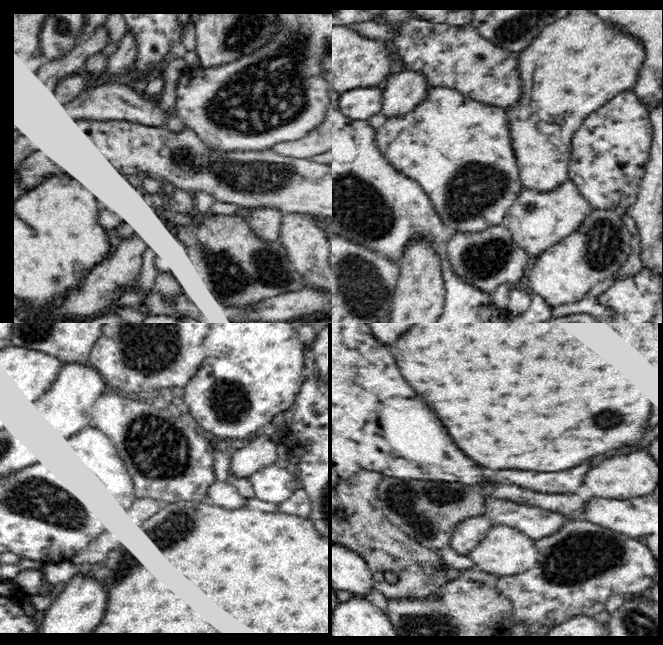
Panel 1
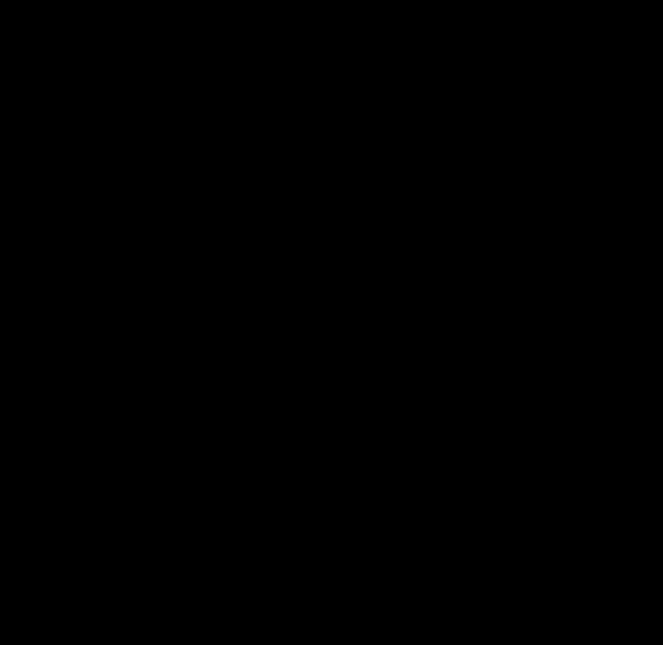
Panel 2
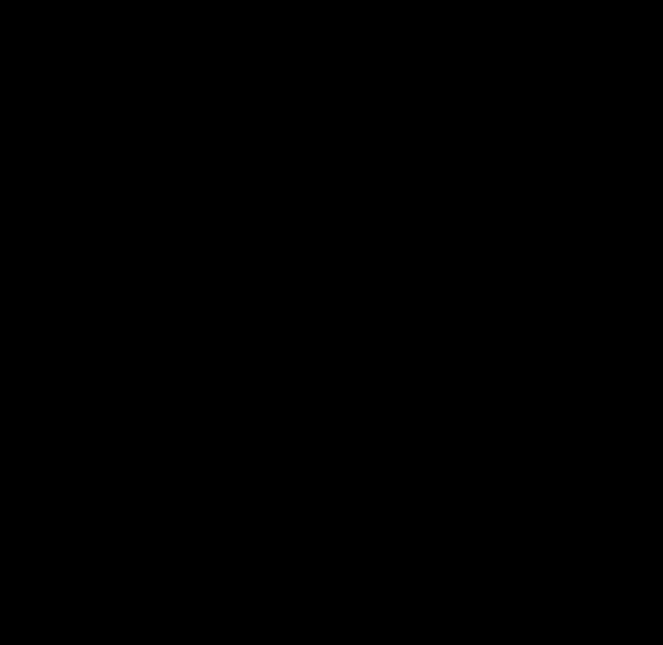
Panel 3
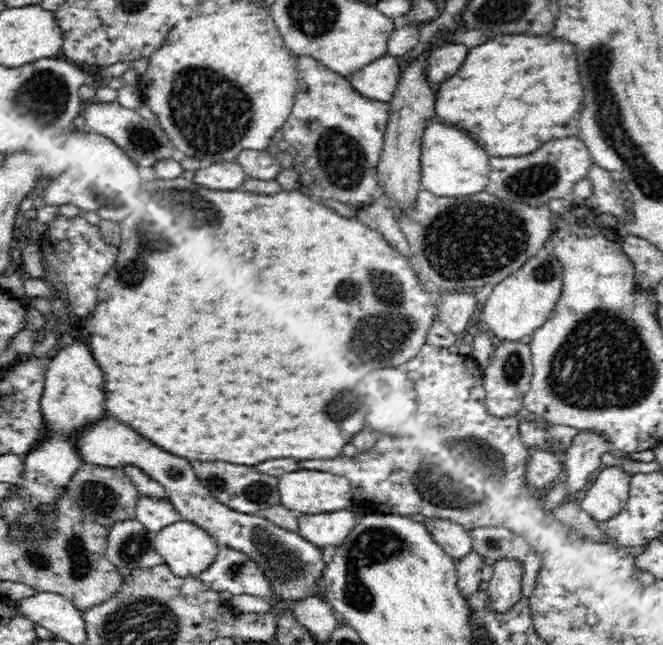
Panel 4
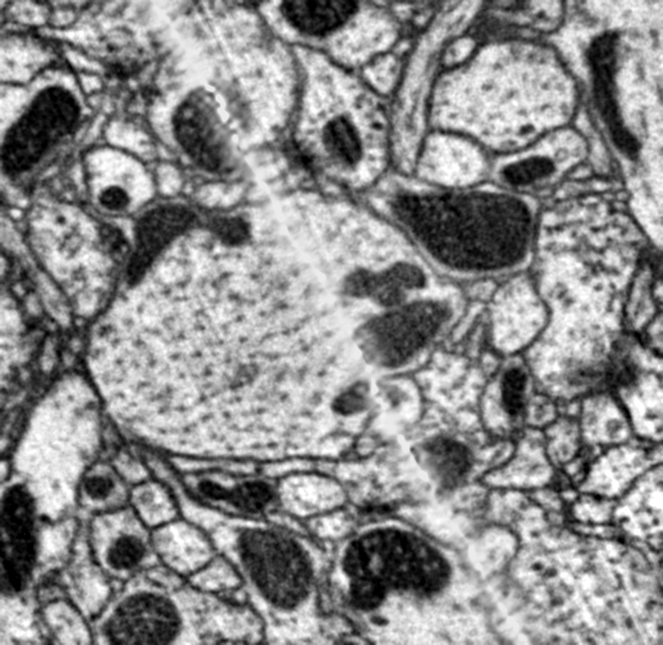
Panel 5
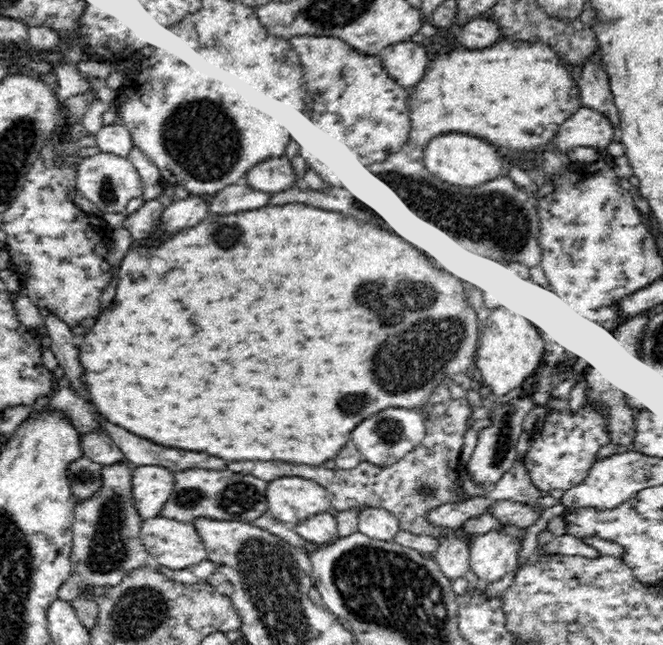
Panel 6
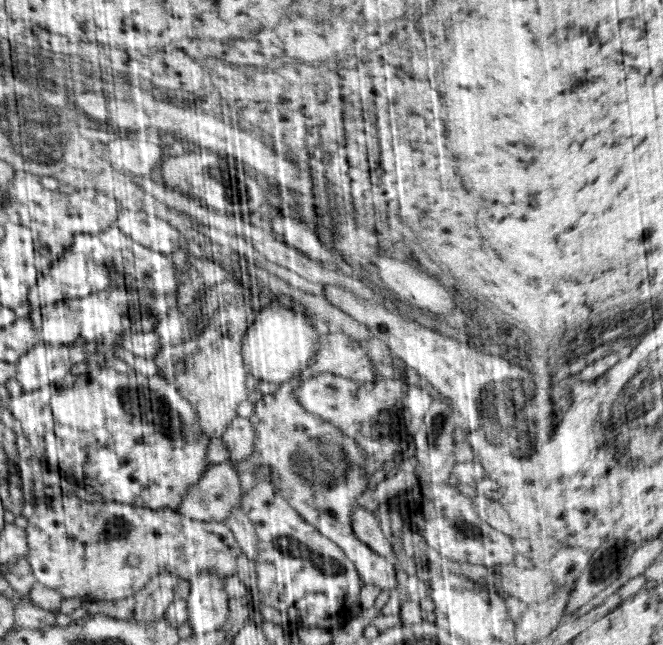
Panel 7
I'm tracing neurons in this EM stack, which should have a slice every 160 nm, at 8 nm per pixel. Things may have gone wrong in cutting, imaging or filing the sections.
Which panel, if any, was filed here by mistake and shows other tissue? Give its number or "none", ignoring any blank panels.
7

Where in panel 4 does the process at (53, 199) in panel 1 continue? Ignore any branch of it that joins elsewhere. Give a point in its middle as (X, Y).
(398, 589)

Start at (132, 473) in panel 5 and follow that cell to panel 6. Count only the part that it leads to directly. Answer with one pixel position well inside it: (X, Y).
(98, 447)

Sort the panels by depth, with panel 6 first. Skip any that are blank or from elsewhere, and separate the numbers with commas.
6, 5, 4, 1

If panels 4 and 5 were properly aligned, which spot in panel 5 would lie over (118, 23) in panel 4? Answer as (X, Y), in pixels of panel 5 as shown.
(131, 36)

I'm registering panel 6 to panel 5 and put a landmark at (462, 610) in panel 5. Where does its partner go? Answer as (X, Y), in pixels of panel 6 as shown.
(439, 627)

